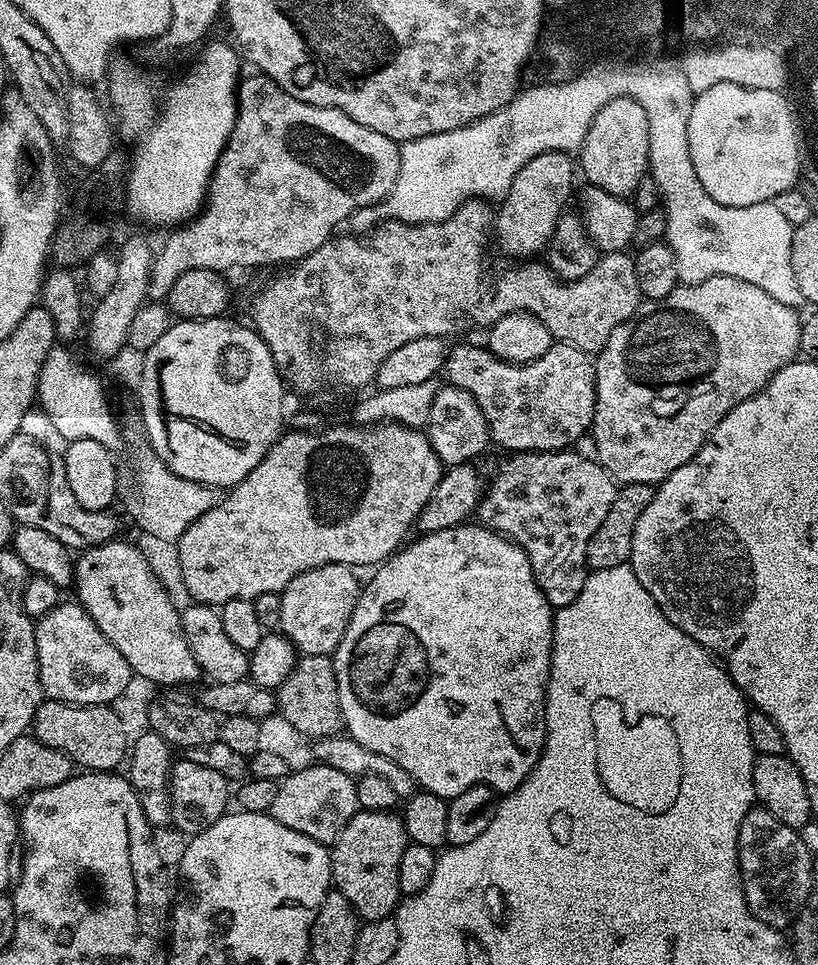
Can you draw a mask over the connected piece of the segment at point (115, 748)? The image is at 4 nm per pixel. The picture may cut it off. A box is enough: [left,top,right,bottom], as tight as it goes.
[30,698,130,772]

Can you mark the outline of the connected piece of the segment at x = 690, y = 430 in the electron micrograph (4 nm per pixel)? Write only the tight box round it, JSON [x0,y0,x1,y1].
[590,276,802,486]

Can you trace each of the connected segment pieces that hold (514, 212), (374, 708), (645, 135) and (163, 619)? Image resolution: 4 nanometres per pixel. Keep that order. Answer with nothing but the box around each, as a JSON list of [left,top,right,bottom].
[[494,152,574,258],[332,522,554,801],[578,96,650,197],[74,538,202,684]]

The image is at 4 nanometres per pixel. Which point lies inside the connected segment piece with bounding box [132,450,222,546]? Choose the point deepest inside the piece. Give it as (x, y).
(165, 506)

